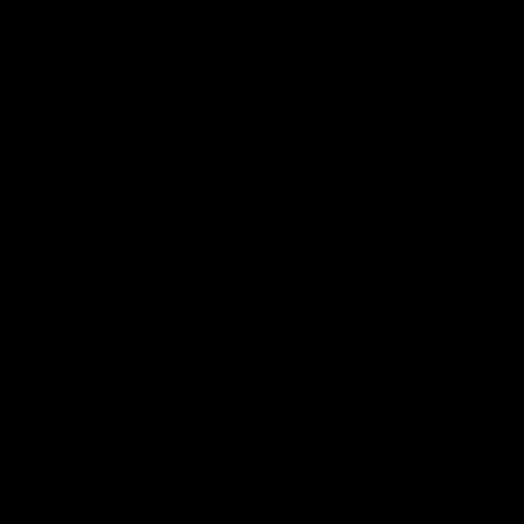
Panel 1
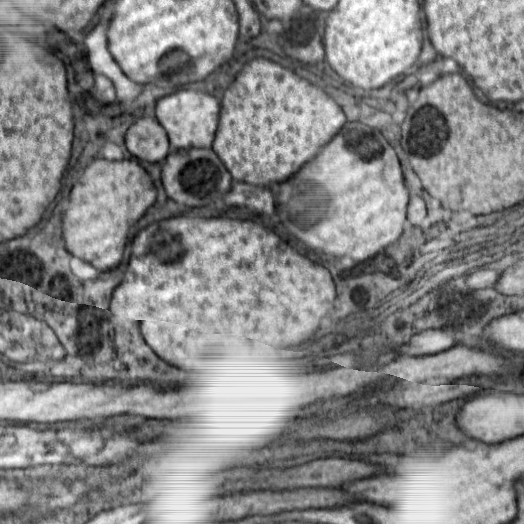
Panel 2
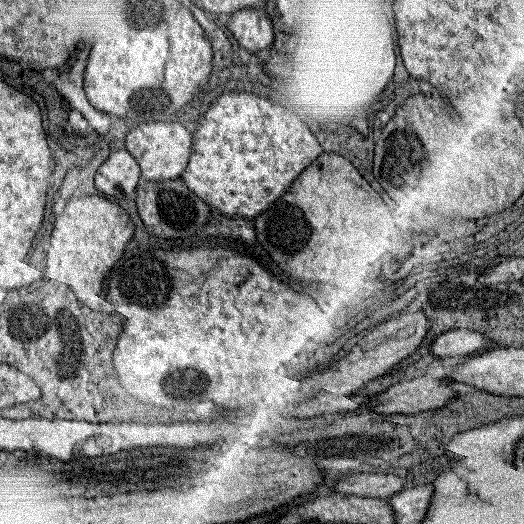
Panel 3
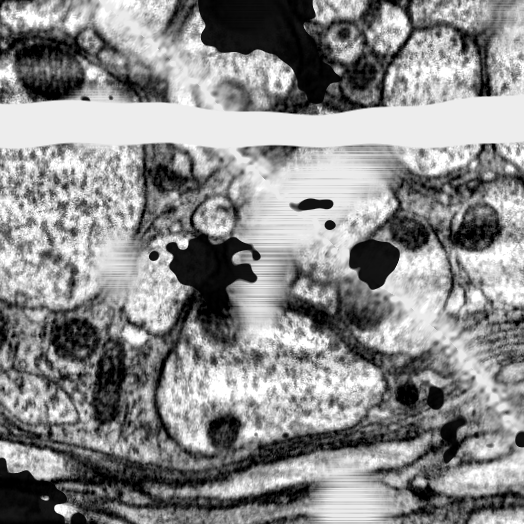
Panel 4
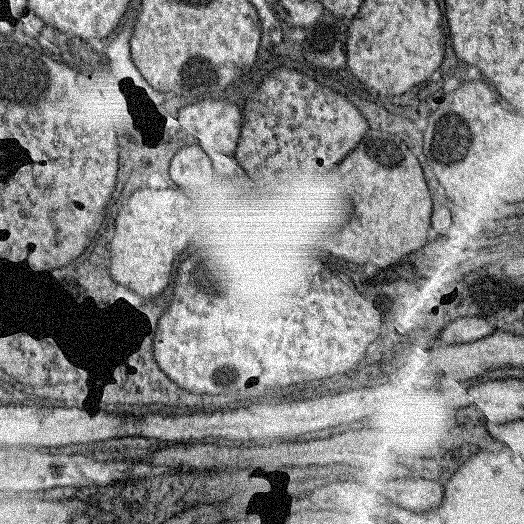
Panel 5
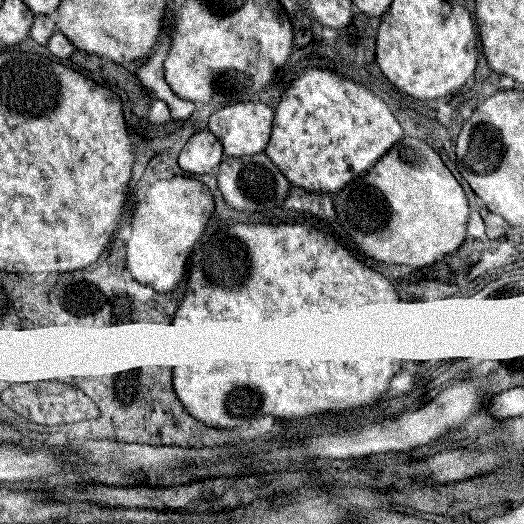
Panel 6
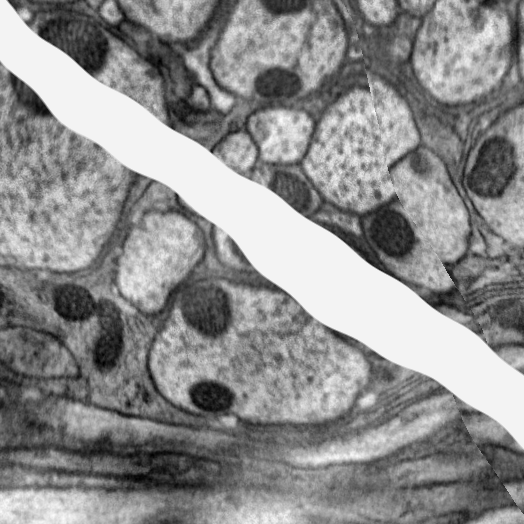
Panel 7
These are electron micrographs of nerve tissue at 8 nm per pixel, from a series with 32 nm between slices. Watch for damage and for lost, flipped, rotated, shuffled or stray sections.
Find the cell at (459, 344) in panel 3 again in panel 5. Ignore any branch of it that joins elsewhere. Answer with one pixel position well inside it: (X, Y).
(464, 330)

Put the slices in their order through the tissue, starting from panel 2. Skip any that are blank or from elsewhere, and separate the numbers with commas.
2, 5, 4, 6, 7, 3

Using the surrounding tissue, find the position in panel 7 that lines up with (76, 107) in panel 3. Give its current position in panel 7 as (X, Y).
(202, 83)

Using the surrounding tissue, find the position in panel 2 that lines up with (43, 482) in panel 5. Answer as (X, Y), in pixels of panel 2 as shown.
(30, 458)

